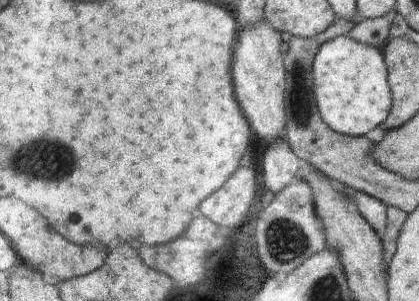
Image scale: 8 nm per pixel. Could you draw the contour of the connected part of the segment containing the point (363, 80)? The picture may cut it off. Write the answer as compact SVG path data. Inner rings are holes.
M348 35L323 43L312 61L312 89L324 123L349 136L364 136L381 126L392 107L387 77L386 63L378 47L358 43Z

